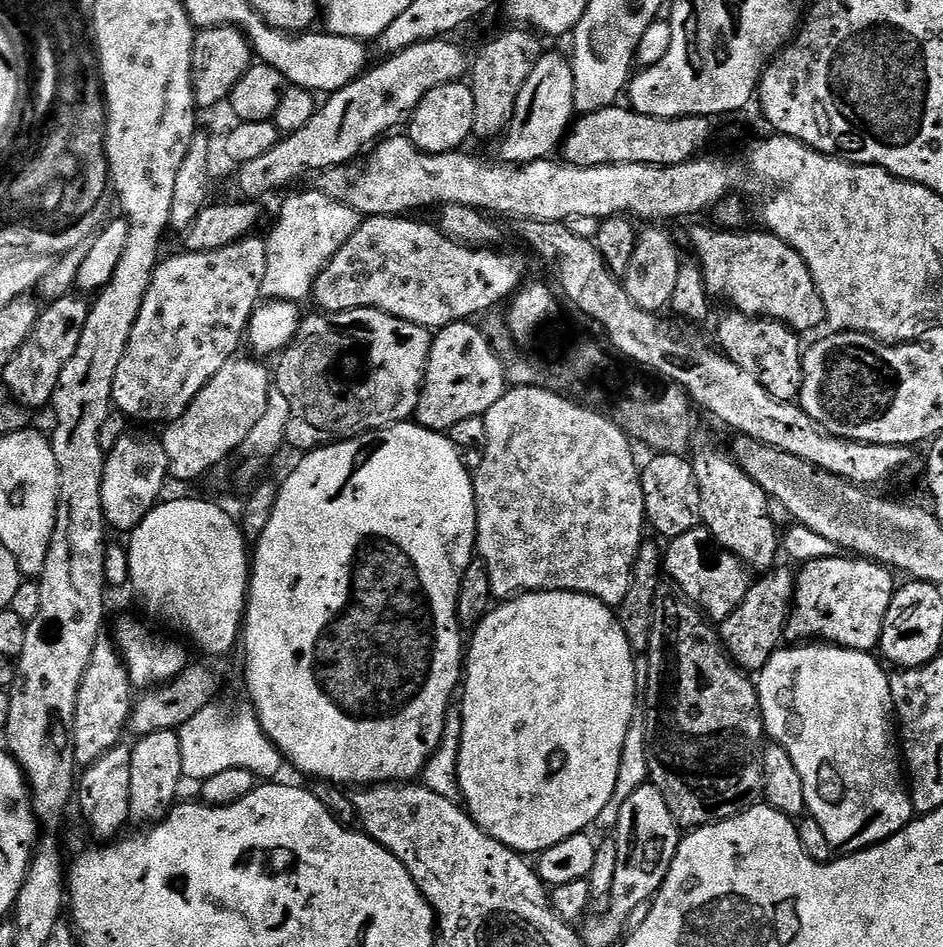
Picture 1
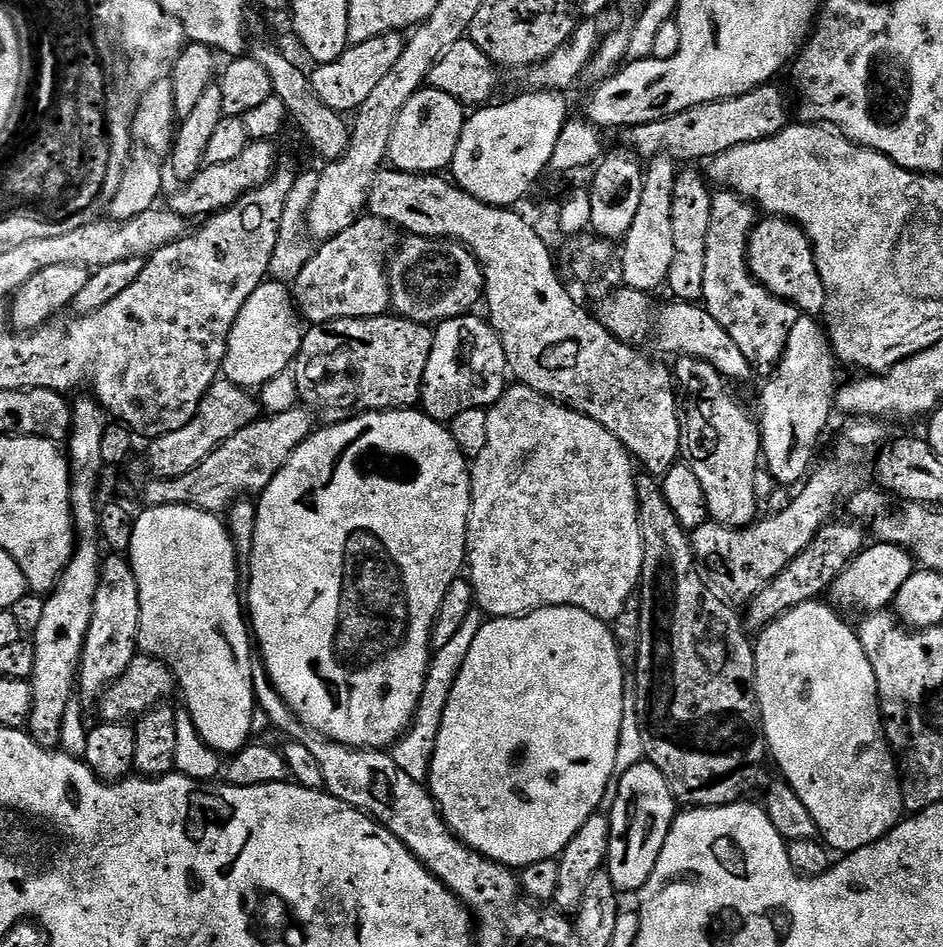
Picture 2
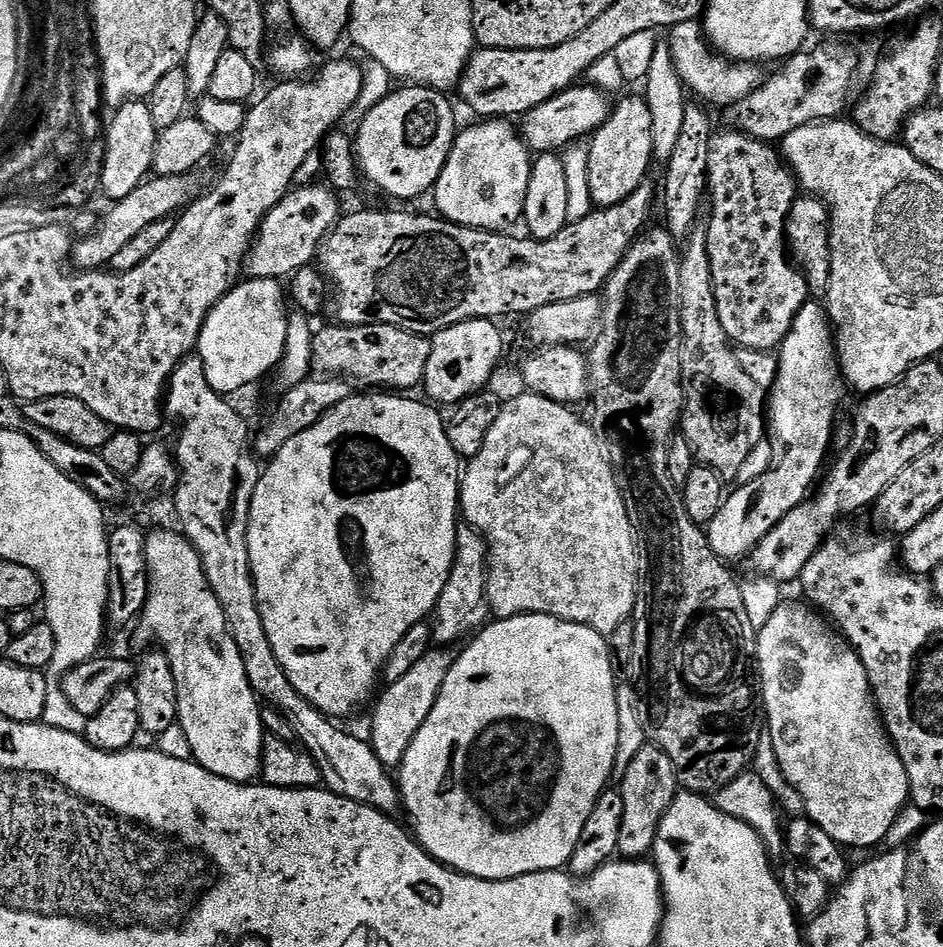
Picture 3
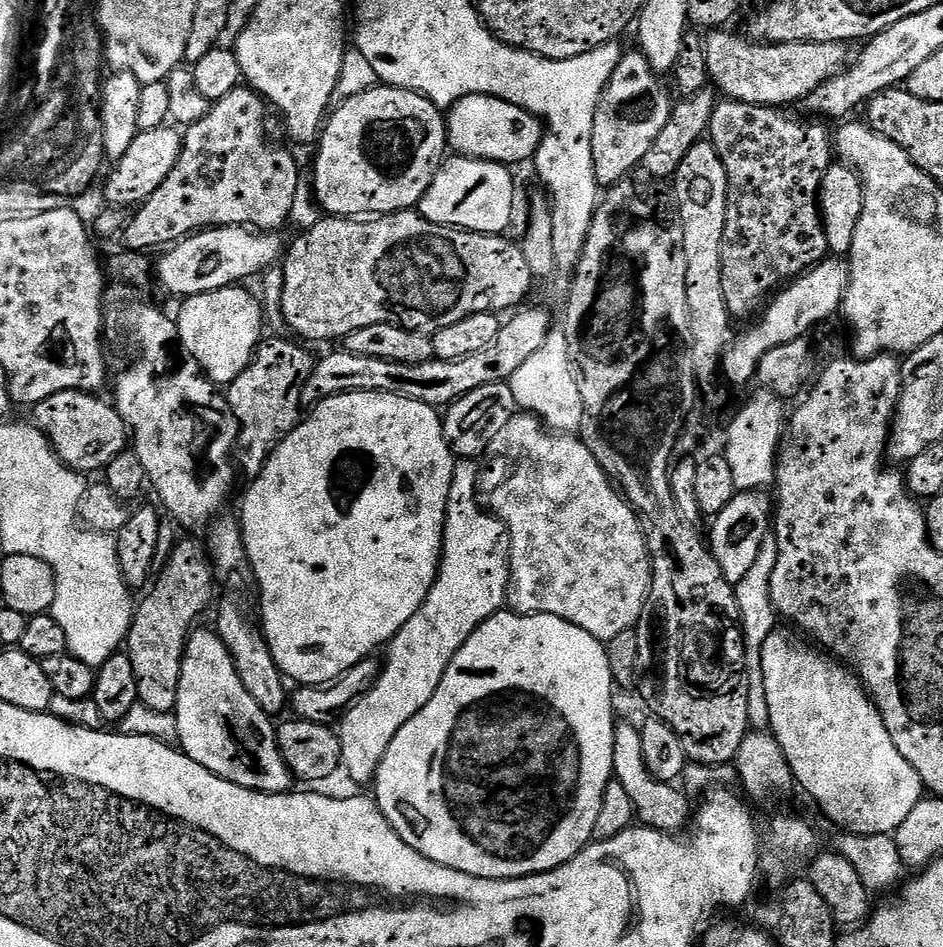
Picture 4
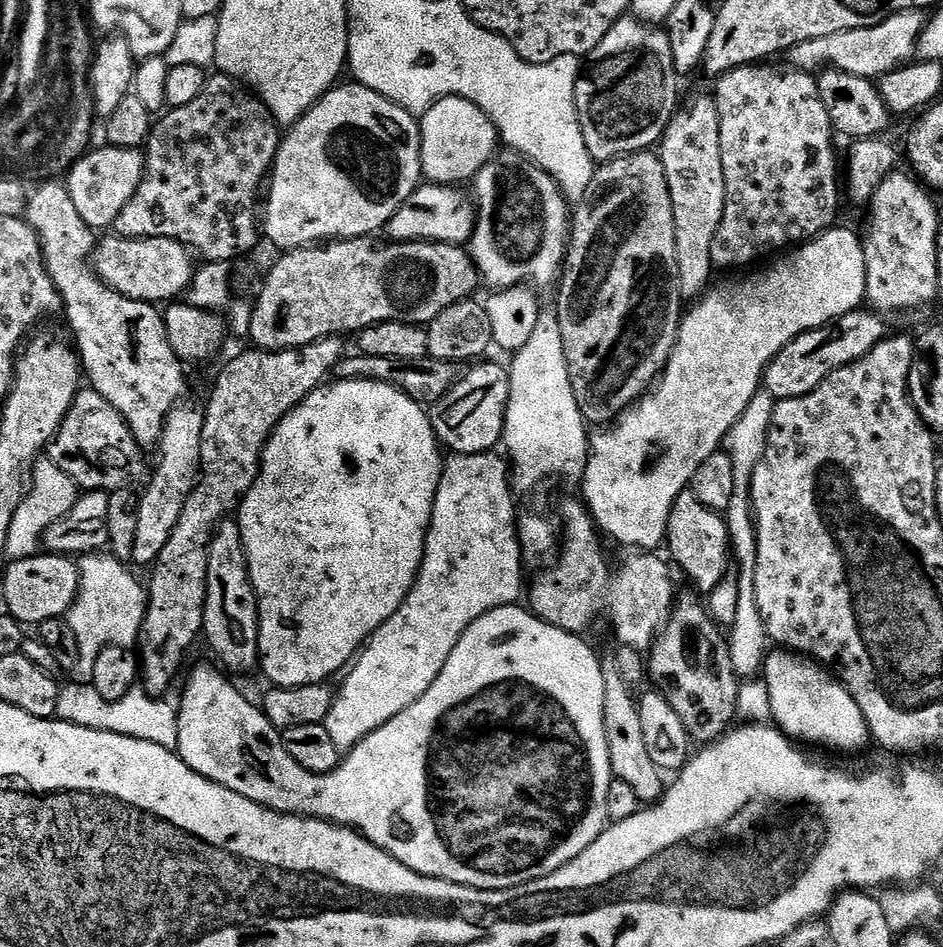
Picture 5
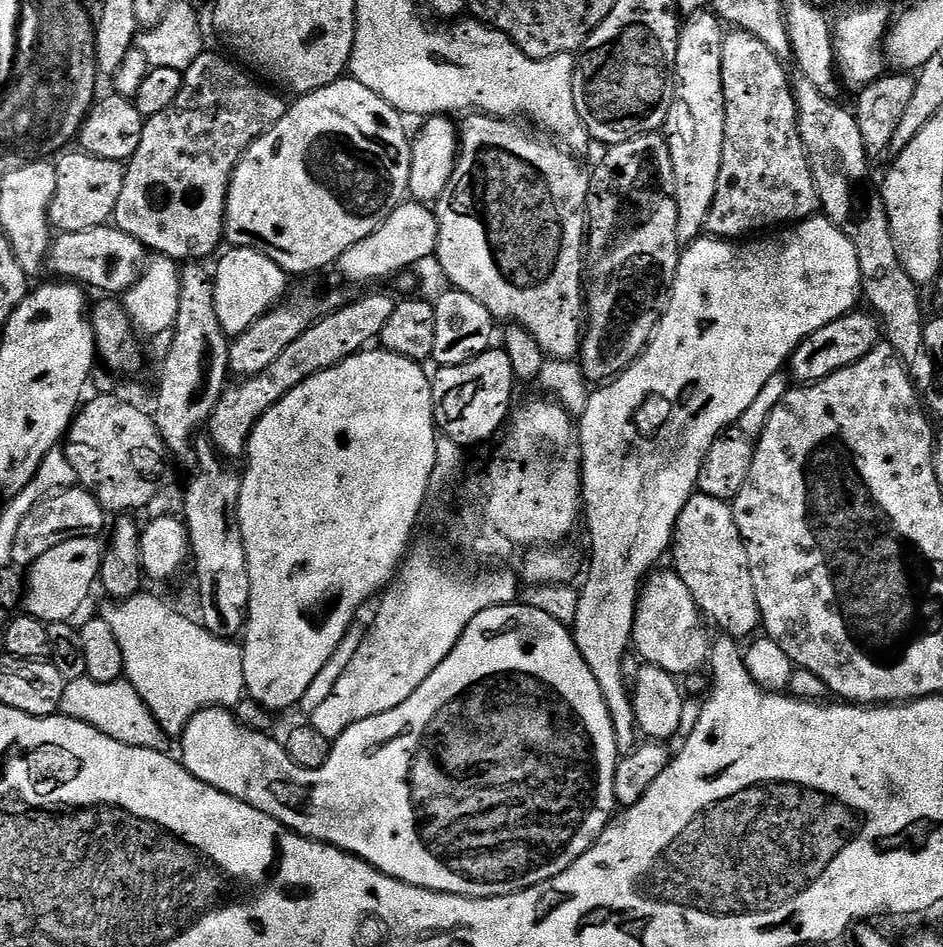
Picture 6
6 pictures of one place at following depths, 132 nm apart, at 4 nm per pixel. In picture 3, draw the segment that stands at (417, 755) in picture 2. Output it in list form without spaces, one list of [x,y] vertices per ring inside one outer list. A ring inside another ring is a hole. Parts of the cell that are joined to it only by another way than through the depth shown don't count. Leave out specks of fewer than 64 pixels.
[[[436,646],[427,652],[422,662],[416,663],[407,674],[402,674],[398,682],[387,685],[379,693],[375,701],[376,709],[372,712],[372,736],[370,743],[374,754],[378,754],[378,762],[382,762],[385,769],[399,769],[414,740],[414,734],[422,730],[422,722],[430,718],[430,710],[434,710],[434,702],[442,690],[442,682],[446,682],[446,674],[450,674],[452,663],[456,660],[457,653]]]

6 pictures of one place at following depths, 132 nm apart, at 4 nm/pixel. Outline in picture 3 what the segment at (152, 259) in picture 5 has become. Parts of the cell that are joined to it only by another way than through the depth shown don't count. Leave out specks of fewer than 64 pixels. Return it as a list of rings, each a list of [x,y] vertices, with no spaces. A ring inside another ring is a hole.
[[[296,186],[282,197],[278,206],[266,214],[256,232],[256,239],[246,257],[246,272],[249,277],[279,281],[291,277],[300,268],[307,268],[317,259],[324,237],[342,215],[336,199],[337,193],[331,187]]]

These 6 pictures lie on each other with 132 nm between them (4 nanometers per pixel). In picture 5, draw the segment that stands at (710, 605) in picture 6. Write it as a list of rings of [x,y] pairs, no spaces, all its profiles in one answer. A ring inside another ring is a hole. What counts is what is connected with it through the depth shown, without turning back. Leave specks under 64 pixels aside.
[[[691,490],[678,494],[670,510],[666,548],[672,551],[671,563],[676,563],[688,575],[689,582],[701,594],[712,592],[714,586],[718,586],[718,582],[722,582],[722,578],[730,570],[730,533],[727,519],[721,513],[702,506],[702,502],[698,502]]]

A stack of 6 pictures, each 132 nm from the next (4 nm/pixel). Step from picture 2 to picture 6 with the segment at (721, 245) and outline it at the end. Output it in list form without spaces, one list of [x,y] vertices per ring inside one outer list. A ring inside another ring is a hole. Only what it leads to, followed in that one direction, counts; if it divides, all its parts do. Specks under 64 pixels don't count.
[[[732,30],[724,37],[722,46],[722,90],[726,102],[726,138],[722,142],[722,170],[718,170],[718,190],[714,190],[714,206],[710,206],[710,214],[706,218],[705,233],[709,237],[718,240],[743,241],[751,232],[760,232],[763,228],[776,230],[781,226],[791,226],[802,220],[809,220],[821,211],[818,190],[814,186],[812,171],[808,165],[808,155],[802,146],[802,138],[798,134],[798,114],[796,113],[796,99],[792,93],[792,80],[786,69],[785,61],[778,59],[774,53],[766,47],[766,42],[754,38],[749,32]]]

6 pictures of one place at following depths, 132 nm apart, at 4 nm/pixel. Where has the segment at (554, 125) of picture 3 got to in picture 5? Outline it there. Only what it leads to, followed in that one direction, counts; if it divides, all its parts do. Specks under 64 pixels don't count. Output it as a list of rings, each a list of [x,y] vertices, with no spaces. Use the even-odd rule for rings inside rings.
[[[447,96],[419,117],[422,176],[434,184],[460,186],[471,181],[496,155],[498,129],[496,123],[474,102],[461,96]]]

